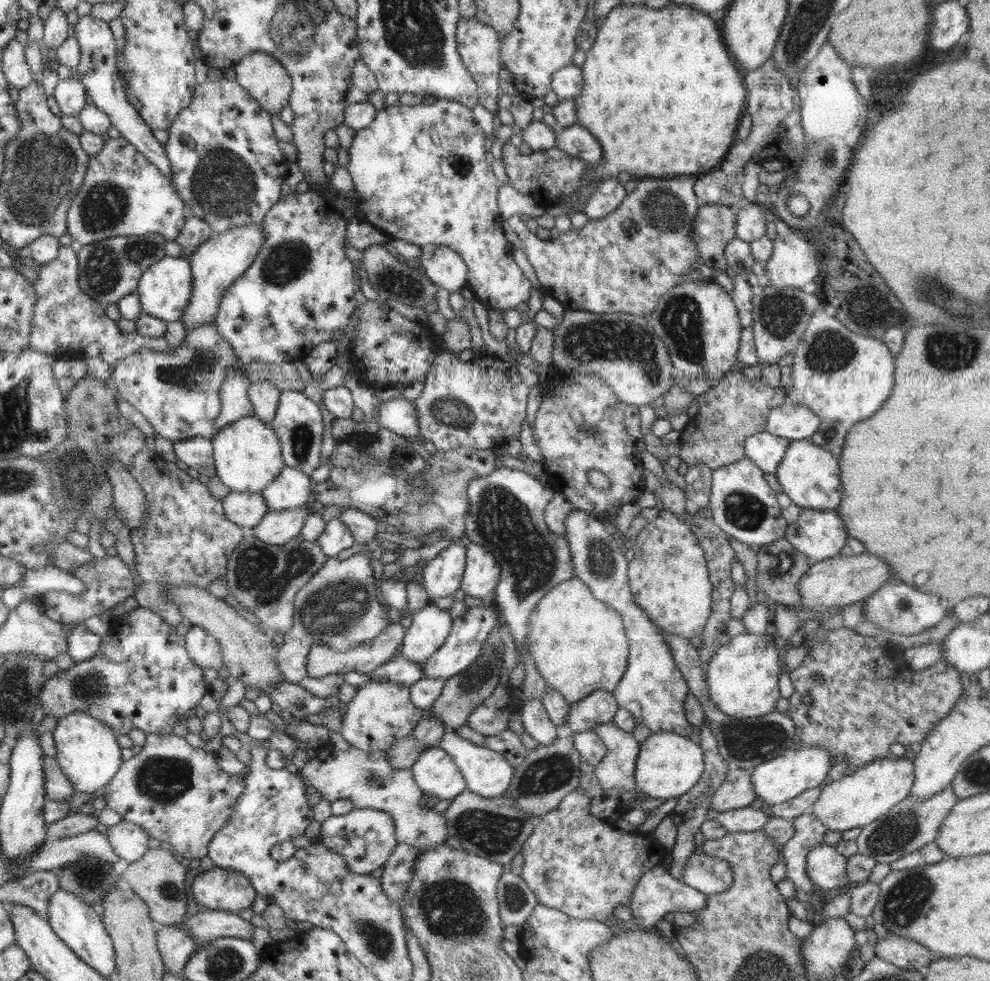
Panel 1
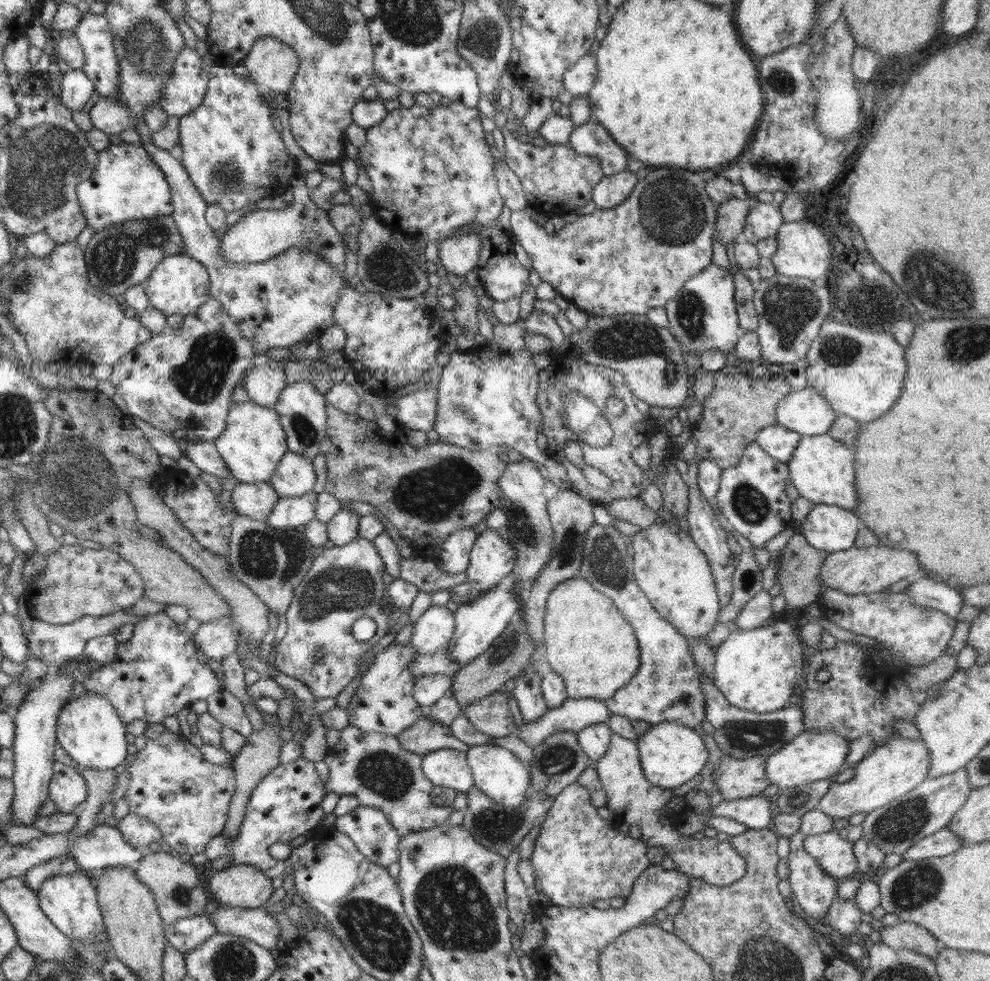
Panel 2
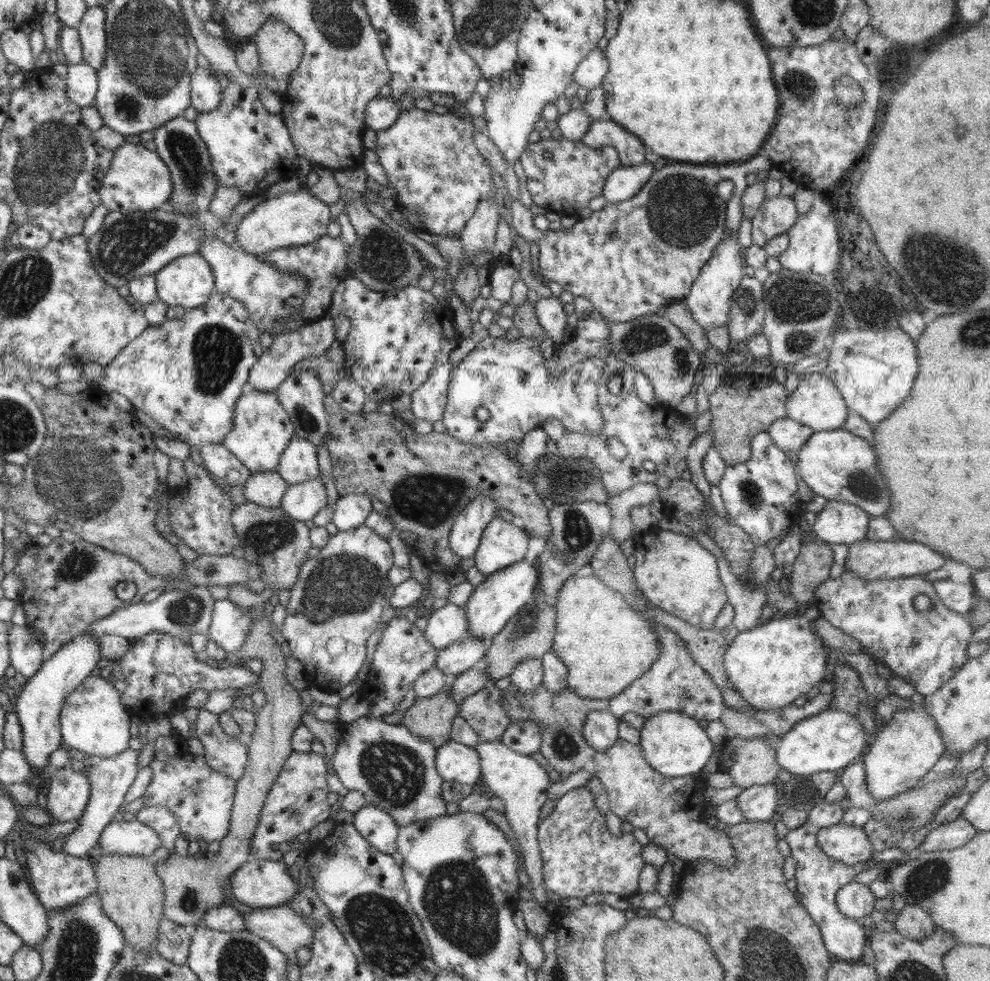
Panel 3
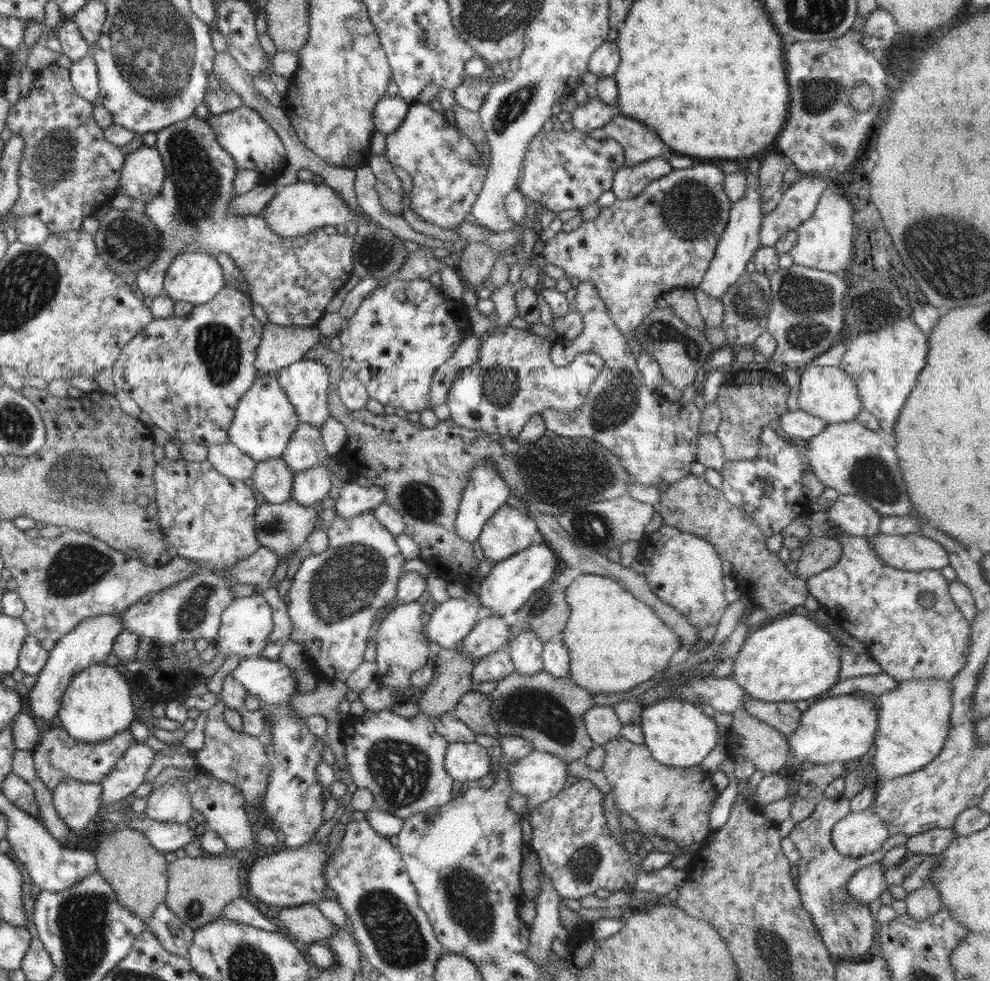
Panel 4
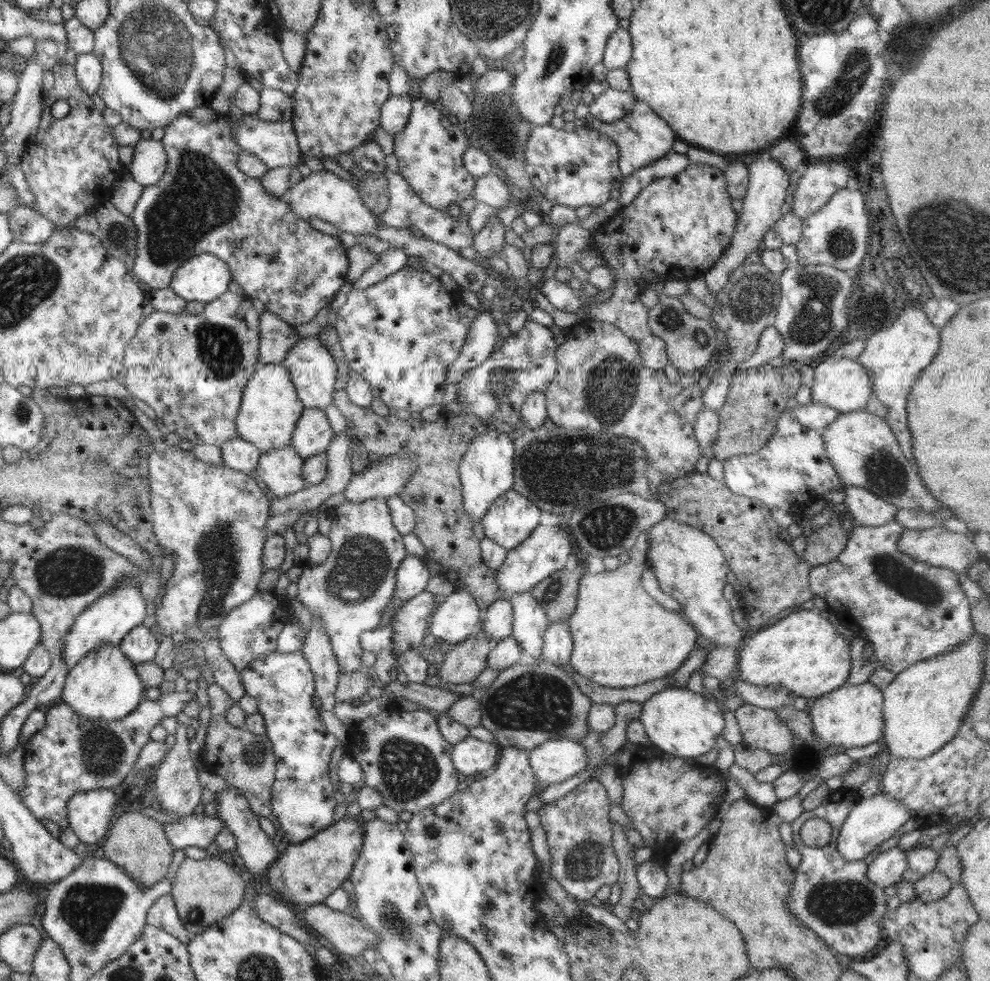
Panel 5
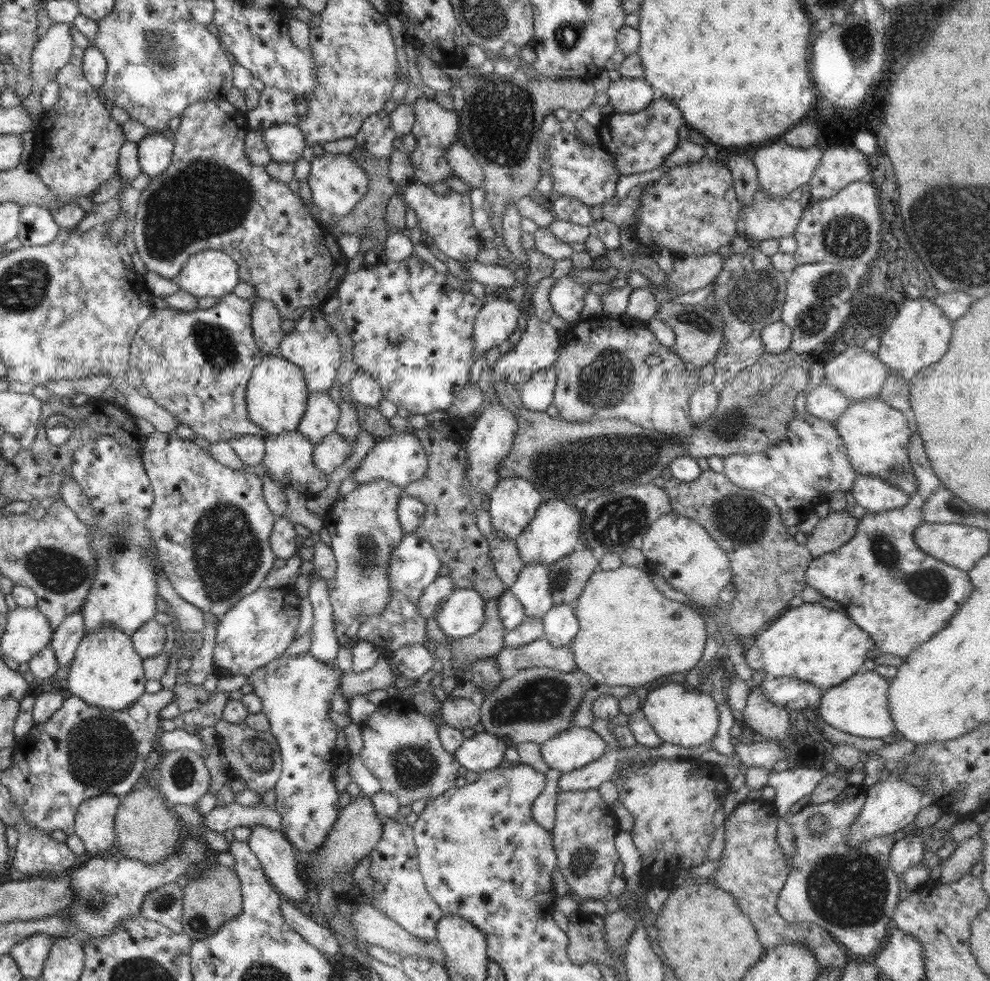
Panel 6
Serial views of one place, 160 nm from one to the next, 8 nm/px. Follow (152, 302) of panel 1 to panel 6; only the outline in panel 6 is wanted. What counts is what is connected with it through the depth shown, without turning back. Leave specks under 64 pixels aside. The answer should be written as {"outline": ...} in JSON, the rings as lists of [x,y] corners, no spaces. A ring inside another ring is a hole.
{"outline":[[[205,250],[189,256],[177,275],[179,288],[198,298],[226,296],[239,282],[238,264],[220,250]]]}

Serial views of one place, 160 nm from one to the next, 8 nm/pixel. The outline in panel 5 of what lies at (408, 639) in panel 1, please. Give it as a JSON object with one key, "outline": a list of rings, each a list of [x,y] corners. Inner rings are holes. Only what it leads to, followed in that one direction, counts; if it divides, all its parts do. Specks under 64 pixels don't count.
{"outline":[[[455,590],[439,600],[429,621],[431,634],[450,644],[466,640],[481,624],[480,606],[468,592]]]}

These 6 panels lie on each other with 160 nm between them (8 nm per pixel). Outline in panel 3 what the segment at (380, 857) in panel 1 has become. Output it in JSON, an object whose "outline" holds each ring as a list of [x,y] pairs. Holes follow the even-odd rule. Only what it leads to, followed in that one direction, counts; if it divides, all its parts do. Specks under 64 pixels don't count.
{"outline":[[[366,805],[354,813],[352,824],[359,833],[382,854],[397,850],[397,836],[400,827],[396,821],[377,806]]]}

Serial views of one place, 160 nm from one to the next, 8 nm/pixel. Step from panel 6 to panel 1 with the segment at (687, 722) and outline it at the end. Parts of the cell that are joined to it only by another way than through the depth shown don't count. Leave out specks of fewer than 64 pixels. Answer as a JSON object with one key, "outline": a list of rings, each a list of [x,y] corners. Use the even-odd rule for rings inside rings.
{"outline":[[[658,732],[639,743],[634,778],[637,789],[645,796],[667,801],[686,794],[700,780],[704,769],[703,750],[698,743],[675,732]]]}

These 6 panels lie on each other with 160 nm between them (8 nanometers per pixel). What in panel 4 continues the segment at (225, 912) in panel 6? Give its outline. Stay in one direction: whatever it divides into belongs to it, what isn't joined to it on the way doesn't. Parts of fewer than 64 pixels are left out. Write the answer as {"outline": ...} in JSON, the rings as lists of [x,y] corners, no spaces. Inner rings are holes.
{"outline":[[[210,855],[178,857],[168,864],[167,896],[164,904],[192,930],[201,928],[222,917],[224,908],[245,893],[245,888],[239,882],[240,868],[241,860],[234,855],[226,858]]]}

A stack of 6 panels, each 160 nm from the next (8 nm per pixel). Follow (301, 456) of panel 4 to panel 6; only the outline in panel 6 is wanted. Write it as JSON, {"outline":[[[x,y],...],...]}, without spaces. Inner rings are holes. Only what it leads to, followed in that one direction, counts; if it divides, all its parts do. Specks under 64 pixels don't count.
{"outline":[[[328,391],[326,393],[310,393],[306,412],[304,412],[297,430],[316,446],[328,434],[335,432],[340,414],[339,406],[333,402]]]}

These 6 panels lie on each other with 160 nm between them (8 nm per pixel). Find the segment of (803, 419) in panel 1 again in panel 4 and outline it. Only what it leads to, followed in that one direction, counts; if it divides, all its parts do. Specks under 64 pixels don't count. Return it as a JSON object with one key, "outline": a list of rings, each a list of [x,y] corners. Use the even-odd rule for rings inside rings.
{"outline":[[[810,364],[801,368],[801,394],[798,396],[800,409],[826,421],[827,425],[854,421],[862,412],[862,401],[854,381],[839,366],[819,366]]]}

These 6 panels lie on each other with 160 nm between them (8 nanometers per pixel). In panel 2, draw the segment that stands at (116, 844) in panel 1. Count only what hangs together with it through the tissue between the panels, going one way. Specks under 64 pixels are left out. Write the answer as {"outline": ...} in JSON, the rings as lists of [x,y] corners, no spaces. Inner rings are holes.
{"outline":[[[137,814],[126,815],[115,827],[128,844],[137,846],[141,850],[146,850],[151,842],[162,842],[163,840],[158,828],[147,818]]]}

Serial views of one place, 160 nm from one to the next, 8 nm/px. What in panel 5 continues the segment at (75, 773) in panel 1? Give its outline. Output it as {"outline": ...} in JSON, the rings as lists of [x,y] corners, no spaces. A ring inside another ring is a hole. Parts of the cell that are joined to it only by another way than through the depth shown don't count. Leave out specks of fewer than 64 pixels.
{"outline":[[[105,644],[89,652],[69,670],[60,701],[68,704],[71,710],[86,720],[118,720],[139,706],[142,691],[143,682],[136,673],[136,664],[130,661],[119,646]]]}

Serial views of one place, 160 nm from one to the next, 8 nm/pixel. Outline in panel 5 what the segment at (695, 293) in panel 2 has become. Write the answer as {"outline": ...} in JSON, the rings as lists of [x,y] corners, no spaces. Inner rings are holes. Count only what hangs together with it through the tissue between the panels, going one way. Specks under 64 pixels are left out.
{"outline":[[[763,152],[759,159],[754,159],[754,161],[748,165],[748,170],[749,186],[743,200],[742,210],[737,217],[734,235],[731,236],[731,241],[722,251],[718,260],[703,276],[708,290],[712,294],[716,294],[726,286],[732,272],[743,264],[748,254],[761,249],[764,235],[773,228],[774,223],[781,217],[781,208],[783,204],[789,200],[787,190],[790,184],[790,174],[792,172],[785,170],[779,162],[776,162],[766,152]]]}

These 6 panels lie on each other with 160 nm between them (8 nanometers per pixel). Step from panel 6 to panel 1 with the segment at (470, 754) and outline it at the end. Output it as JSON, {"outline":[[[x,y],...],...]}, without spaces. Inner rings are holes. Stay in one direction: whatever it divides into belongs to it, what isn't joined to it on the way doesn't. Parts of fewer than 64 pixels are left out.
{"outline":[[[437,746],[424,749],[411,771],[423,794],[436,796],[439,800],[454,800],[467,788],[466,781],[451,756]]]}

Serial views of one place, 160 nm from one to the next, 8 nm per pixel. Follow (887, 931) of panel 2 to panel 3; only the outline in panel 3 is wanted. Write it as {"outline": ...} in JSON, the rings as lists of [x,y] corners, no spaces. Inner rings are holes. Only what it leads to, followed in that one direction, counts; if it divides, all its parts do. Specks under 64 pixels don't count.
{"outline":[[[906,905],[901,913],[890,918],[896,931],[910,940],[920,941],[934,933],[934,923],[928,912],[918,905]]]}

